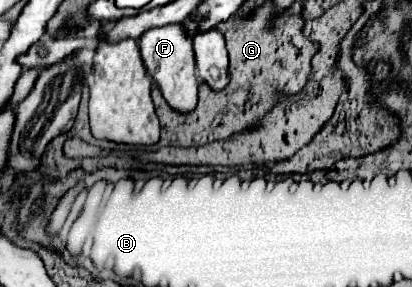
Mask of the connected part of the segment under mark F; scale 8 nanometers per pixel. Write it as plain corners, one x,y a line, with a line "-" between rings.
171,24
161,28
151,28
141,36
141,58
145,62
145,68
151,72
153,80
159,84
163,98
169,102
171,108
177,108
179,112
189,112
197,104
197,74
195,74
195,54
193,54
193,42
187,34
183,24

